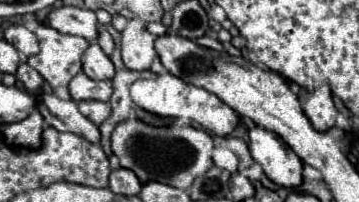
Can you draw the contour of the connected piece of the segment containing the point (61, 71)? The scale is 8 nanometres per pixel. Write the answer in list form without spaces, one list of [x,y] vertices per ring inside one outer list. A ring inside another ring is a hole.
[[[40,24],[36,30],[40,52],[28,58],[28,64],[36,68],[50,84],[53,93],[61,99],[71,99],[68,82],[82,70],[82,54],[90,46],[80,36],[60,34],[50,26]]]

